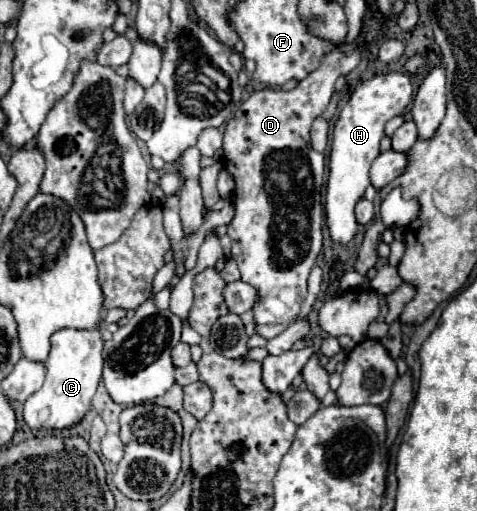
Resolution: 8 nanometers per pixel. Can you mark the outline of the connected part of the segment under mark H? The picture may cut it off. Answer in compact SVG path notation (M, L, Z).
M388 72L374 76L370 80L360 82L350 100L342 108L334 132L332 132L332 146L330 146L330 178L326 186L326 224L330 238L338 244L348 244L356 234L356 218L354 206L364 196L364 190L370 186L370 164L380 154L380 140L384 136L384 126L394 116L402 114L402 110L412 100L412 82L408 74L402 72Z

